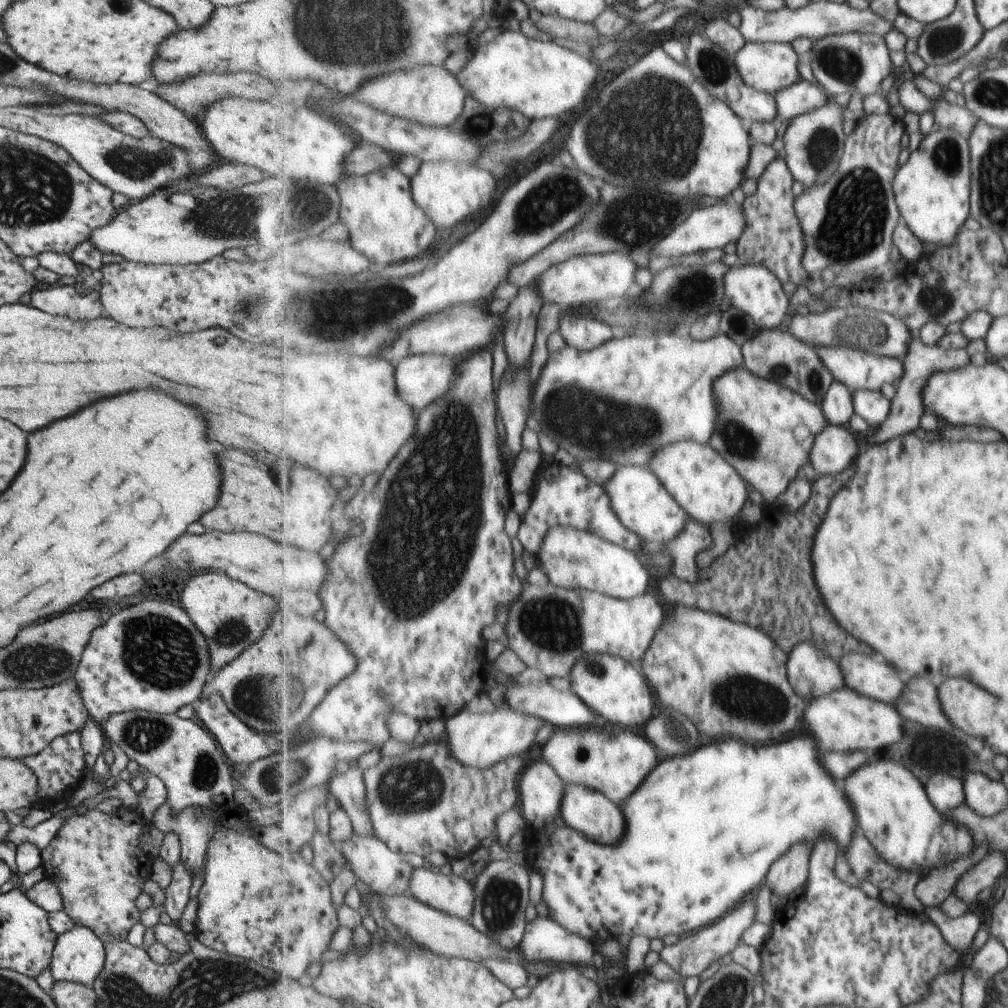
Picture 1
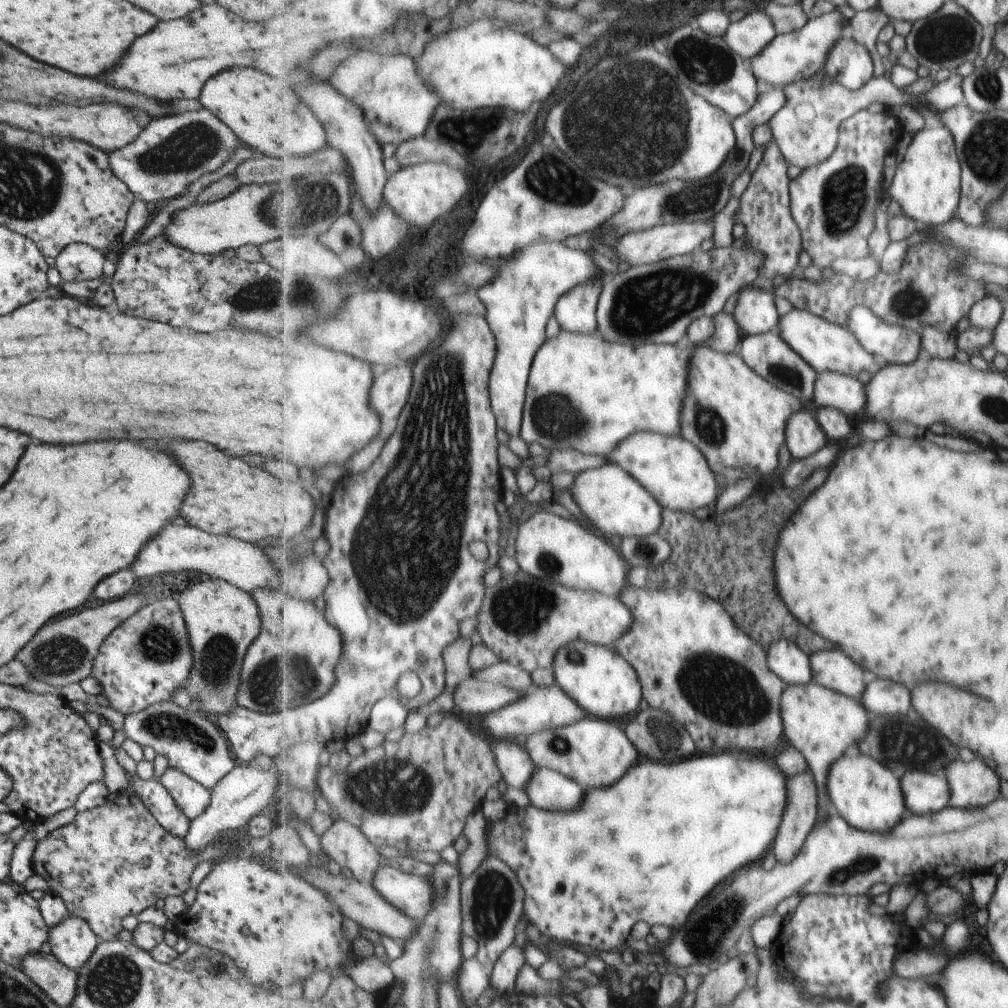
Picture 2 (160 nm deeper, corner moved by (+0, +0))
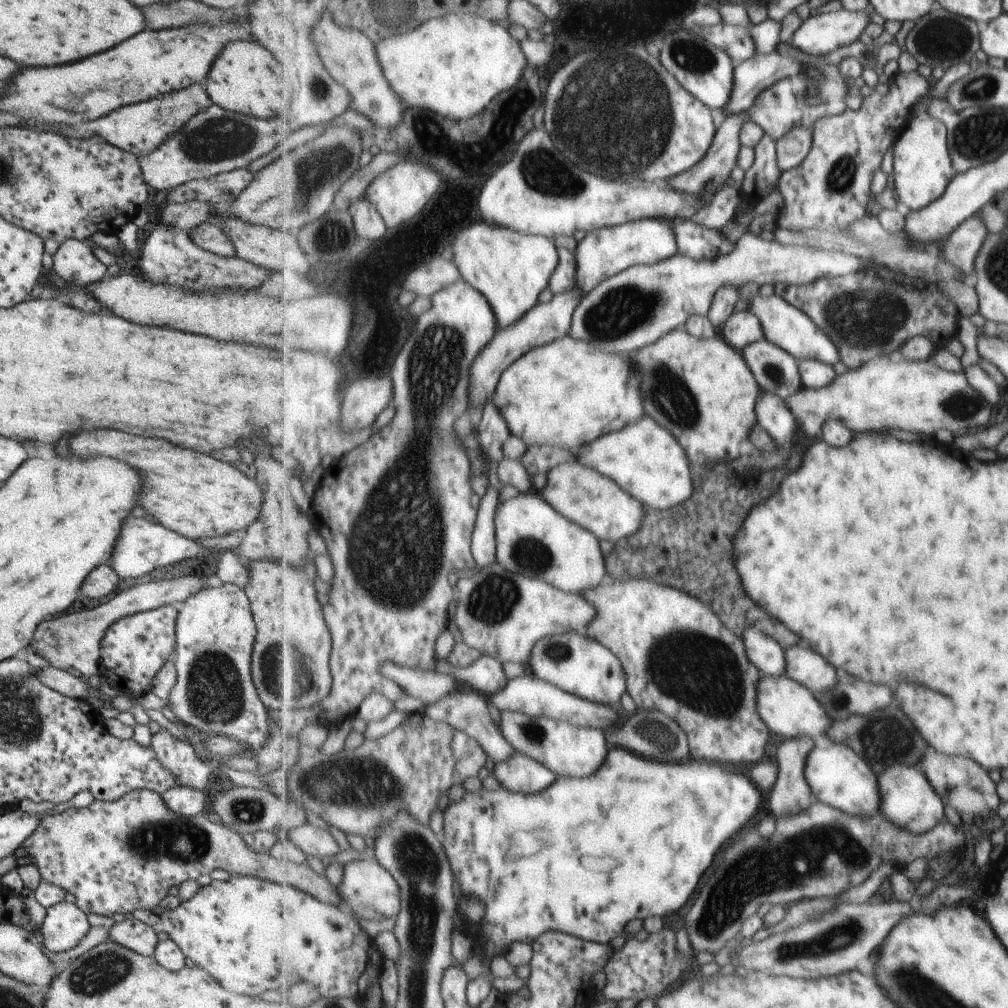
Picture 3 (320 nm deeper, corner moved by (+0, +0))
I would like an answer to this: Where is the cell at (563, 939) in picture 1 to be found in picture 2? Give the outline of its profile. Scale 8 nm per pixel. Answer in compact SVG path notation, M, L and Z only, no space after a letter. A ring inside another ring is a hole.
M509 947L494 964L490 976L490 988L492 987L499 995L515 993L516 981L520 968L526 964L523 958L523 947Z

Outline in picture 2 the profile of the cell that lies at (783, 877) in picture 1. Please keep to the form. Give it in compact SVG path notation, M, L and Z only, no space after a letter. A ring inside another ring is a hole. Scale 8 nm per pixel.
M811 770L787 780L787 808L775 842L775 852L781 860L779 863L793 862L796 859L797 852L817 822L817 804L819 790Z

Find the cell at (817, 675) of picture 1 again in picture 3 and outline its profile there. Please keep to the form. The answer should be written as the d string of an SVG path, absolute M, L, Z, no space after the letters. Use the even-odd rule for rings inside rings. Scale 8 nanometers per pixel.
M753 627L746 628L741 638L747 656L761 674L776 677L786 674L786 650L777 639Z

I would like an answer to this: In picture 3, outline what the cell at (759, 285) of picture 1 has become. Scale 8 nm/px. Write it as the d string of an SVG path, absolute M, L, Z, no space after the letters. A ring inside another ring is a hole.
M749 310L731 315L722 328L722 336L741 352L746 346L766 338L759 317Z

